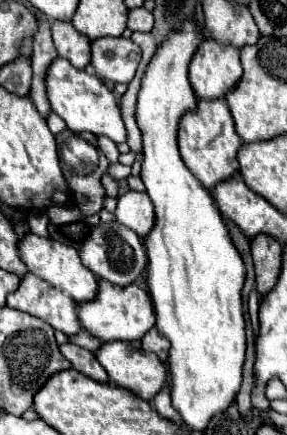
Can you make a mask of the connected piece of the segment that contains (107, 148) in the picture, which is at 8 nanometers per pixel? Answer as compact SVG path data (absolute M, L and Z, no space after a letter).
M97 137L97 149L107 157L109 163L115 163L117 157L119 157L117 145L111 139L107 139L107 137Z

